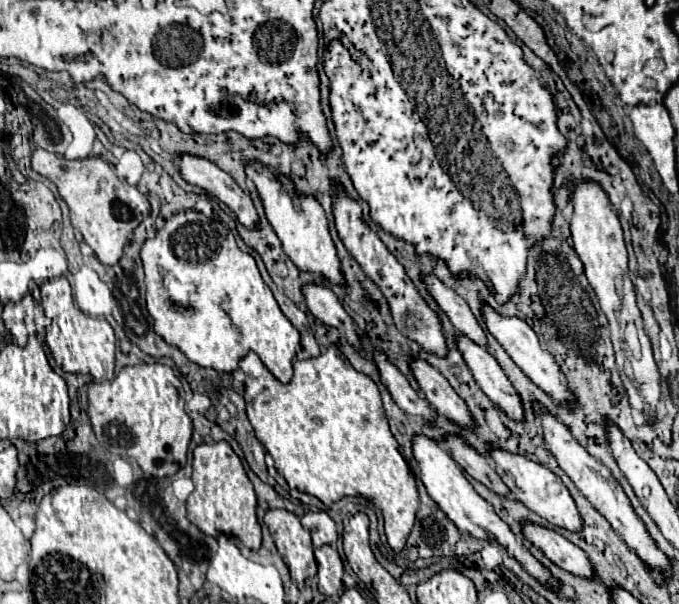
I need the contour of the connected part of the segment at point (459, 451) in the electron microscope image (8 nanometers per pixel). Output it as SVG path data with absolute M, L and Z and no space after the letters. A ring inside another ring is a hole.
M449 436L445 446L449 448L453 460L467 472L471 474L477 482L485 484L491 492L495 492L497 496L509 496L509 488L503 484L503 480L499 478L499 474L493 470L493 466L489 464L487 458L483 458L481 454L477 454L475 450L471 450L471 446L467 446L461 438L457 436Z

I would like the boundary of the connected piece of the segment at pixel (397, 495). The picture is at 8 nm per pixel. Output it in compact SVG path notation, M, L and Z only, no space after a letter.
M329 346L327 352L323 352L317 358L297 360L293 368L295 374L291 382L281 384L267 370L267 366L259 360L255 352L249 352L241 360L241 370L245 372L247 416L255 430L255 436L273 456L275 468L287 480L287 484L291 488L297 488L301 492L319 498L323 504L325 504L325 468L347 466L345 472L331 472L331 474L345 474L347 476L343 482L343 486L347 488L345 492L349 496L363 496L371 500L383 512L387 542L393 548L393 552L401 552L415 524L415 514L419 510L419 494L417 494L415 476L409 470L405 458L401 456L399 444L389 430L377 384L369 376L357 372L351 364L347 364L347 360L343 358L337 346Z

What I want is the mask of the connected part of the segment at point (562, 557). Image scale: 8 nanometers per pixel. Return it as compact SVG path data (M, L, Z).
M525 524L523 530L525 530L525 536L531 540L531 544L535 544L539 550L543 550L543 554L551 562L555 562L559 568L563 568L575 576L581 576L581 578L595 576L587 554L583 554L583 550L579 546L571 544L561 534L549 530L549 528L535 526L535 524Z

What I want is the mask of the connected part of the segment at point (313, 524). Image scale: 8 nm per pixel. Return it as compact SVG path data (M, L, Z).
M307 512L301 518L301 524L305 530L311 532L315 548L337 542L337 528L327 512Z

